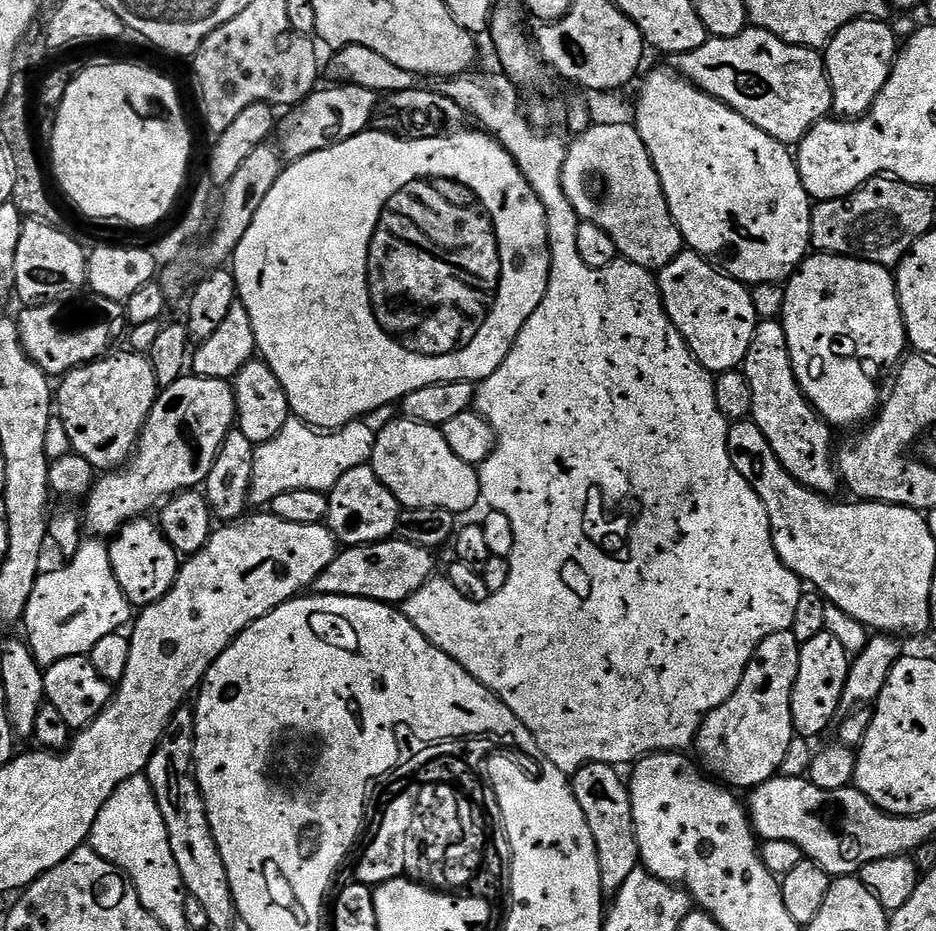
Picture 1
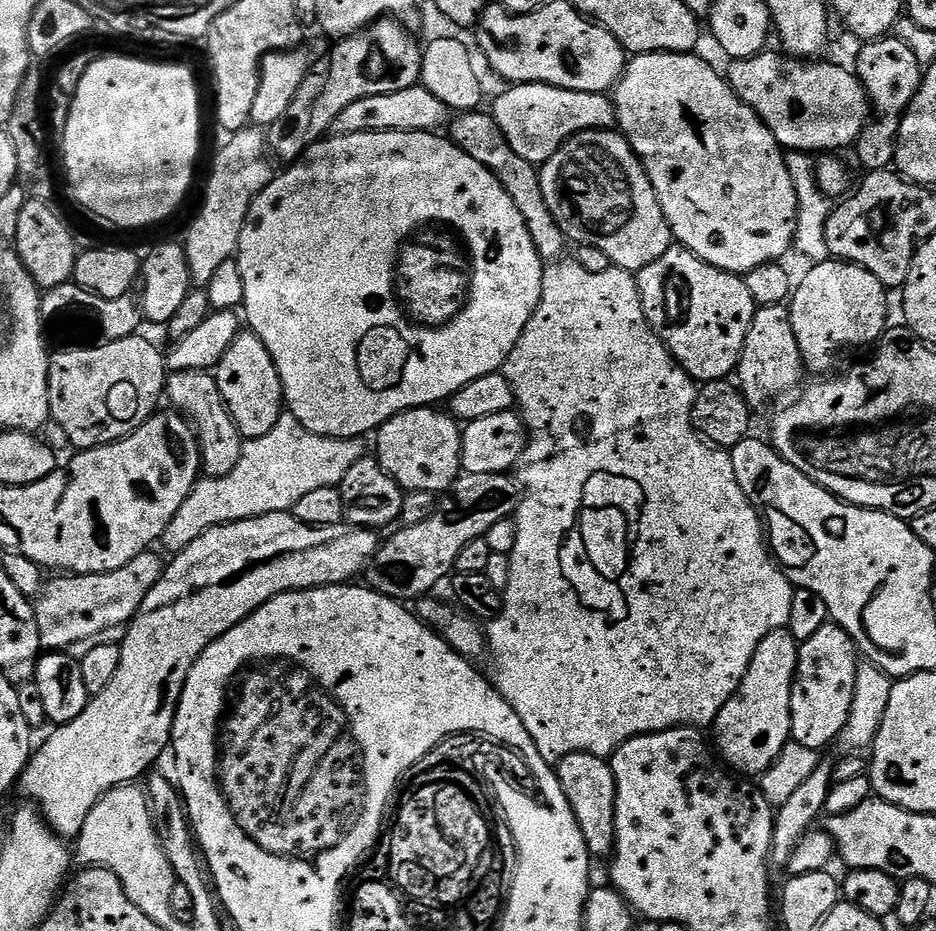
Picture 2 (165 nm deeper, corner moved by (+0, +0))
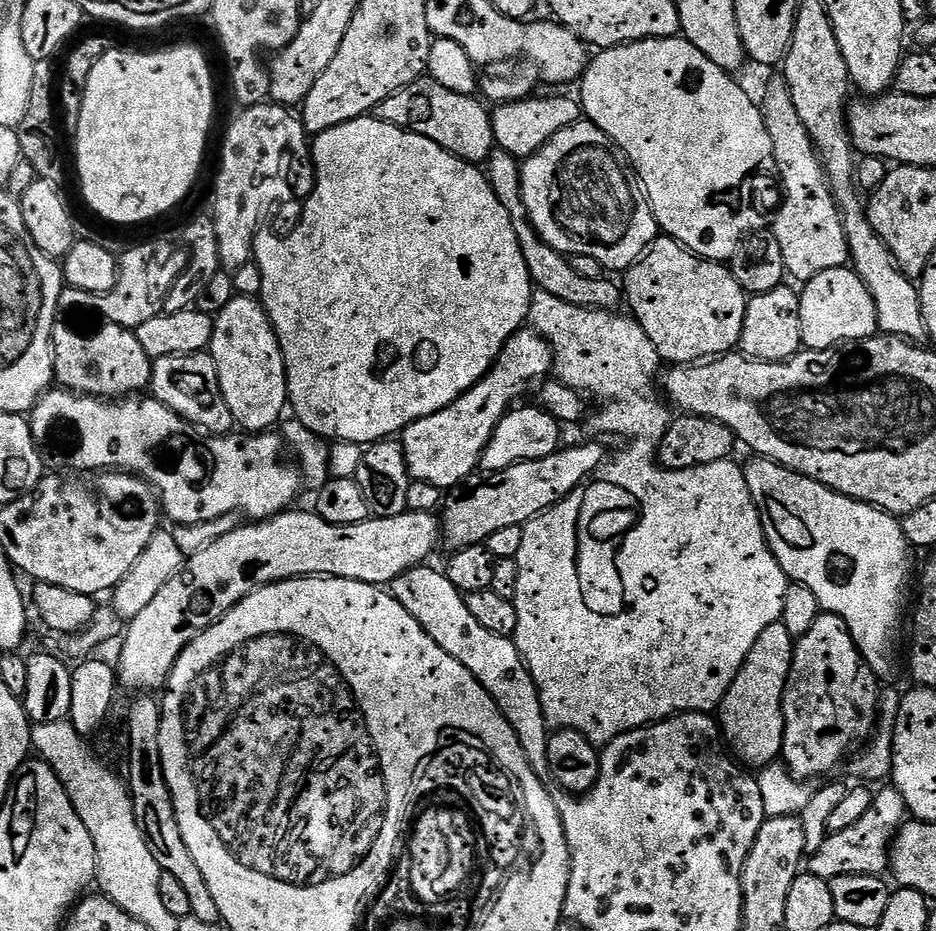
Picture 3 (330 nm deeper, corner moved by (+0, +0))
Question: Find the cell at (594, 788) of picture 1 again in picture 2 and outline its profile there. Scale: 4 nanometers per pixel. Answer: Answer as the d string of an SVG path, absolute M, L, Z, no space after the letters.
M575 752L559 760L554 776L560 781L563 799L582 830L585 849L593 857L607 857L616 846L616 779L611 763L602 756Z

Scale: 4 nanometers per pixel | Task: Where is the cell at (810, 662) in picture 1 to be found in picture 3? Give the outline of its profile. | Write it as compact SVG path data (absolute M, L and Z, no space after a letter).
M822 614L805 636L795 641L792 669L784 687L782 760L788 771L805 782L834 771L844 755L846 760L857 745L873 735L881 700L881 685L861 658L847 622Z

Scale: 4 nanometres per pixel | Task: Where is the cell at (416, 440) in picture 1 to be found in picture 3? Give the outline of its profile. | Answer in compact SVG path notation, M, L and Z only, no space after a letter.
M515 332L484 379L463 392L453 404L446 406L441 412L415 420L404 429L402 443L408 475L413 480L430 482L441 490L452 490L465 483L471 477L468 475L479 469L486 442L490 442L498 422L502 422L502 418L513 405L523 401L520 399L527 392L528 395L535 393L549 379L553 368L552 345L539 332Z

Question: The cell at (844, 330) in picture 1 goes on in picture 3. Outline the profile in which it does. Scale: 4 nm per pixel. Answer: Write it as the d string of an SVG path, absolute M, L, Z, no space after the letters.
M848 266L822 270L822 274L803 285L800 292L800 321L803 347L814 352L853 340L865 340L878 332L874 298L870 290L866 290L860 275Z

